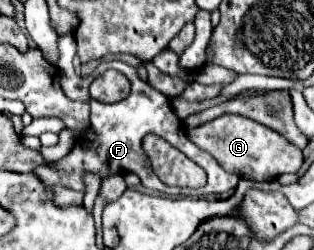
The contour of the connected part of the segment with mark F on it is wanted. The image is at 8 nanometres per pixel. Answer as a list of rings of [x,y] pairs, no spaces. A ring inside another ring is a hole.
[[[71,35],[67,37],[59,37],[57,41],[59,45],[59,73],[61,73],[61,88],[65,95],[72,101],[85,101],[90,107],[90,124],[91,129],[95,131],[95,139],[77,139],[73,149],[55,165],[39,165],[33,173],[41,179],[41,183],[45,183],[47,189],[51,189],[53,193],[53,203],[57,205],[83,205],[83,197],[85,197],[85,175],[87,173],[95,173],[101,179],[107,179],[115,173],[135,173],[141,183],[151,189],[151,191],[161,191],[167,195],[187,195],[187,197],[203,197],[203,195],[213,195],[213,193],[227,193],[233,191],[237,187],[239,177],[233,173],[227,173],[207,151],[201,151],[197,145],[193,145],[187,135],[185,135],[185,127],[183,123],[173,115],[171,103],[163,93],[153,91],[153,87],[145,81],[141,81],[137,77],[137,71],[133,67],[129,67],[127,63],[121,61],[109,61],[109,63],[99,63],[99,67],[93,71],[93,75],[89,77],[79,77],[73,69],[73,59],[76,55],[76,43]],[[107,69],[117,69],[121,71],[129,81],[131,81],[131,93],[127,99],[117,101],[117,103],[103,103],[97,101],[89,95],[89,85],[91,81],[99,75],[105,73]],[[147,133],[157,133],[159,137],[167,139],[173,147],[177,147],[181,153],[189,155],[191,161],[195,161],[197,165],[201,165],[207,171],[207,185],[201,189],[177,189],[177,187],[163,187],[161,181],[157,179],[157,175],[151,171],[149,159],[145,157],[143,149],[141,149],[141,139]]]

